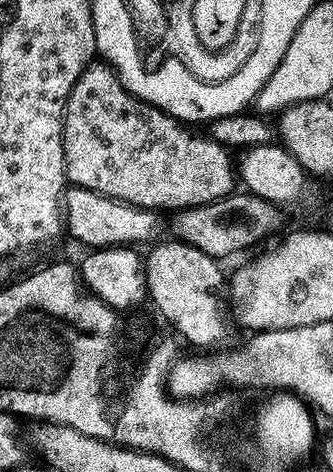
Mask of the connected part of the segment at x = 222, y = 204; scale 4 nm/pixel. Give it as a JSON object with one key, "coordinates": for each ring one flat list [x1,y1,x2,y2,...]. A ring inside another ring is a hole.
{"coordinates":[[235,191,207,205,194,205,190,209,179,209,168,221,173,236,199,248,217,259,230,257,241,249,250,248,261,237,270,237,282,225,283,210,271,201,265,201,245,191]]}

